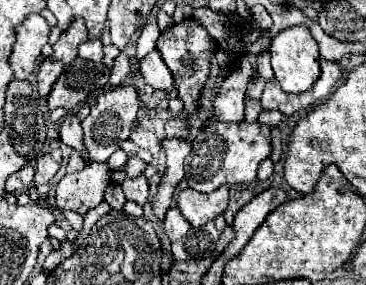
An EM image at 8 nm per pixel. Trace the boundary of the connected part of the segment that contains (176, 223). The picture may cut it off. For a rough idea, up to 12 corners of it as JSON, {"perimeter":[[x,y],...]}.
{"perimeter":[[177,207],[165,215],[169,241],[185,237],[191,225]]}

